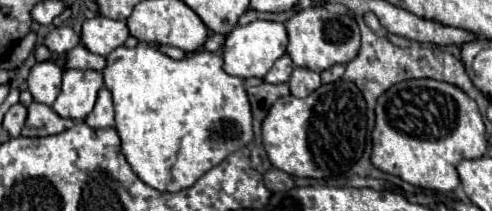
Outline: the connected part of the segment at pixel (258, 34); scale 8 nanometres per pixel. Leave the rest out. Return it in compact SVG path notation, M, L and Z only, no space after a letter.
M257 19L257 21L247 23L247 25L237 25L227 35L227 41L223 47L223 59L225 59L223 69L229 75L241 77L241 79L263 77L273 67L273 63L285 53L285 47L287 47L287 31L285 31L283 23Z

